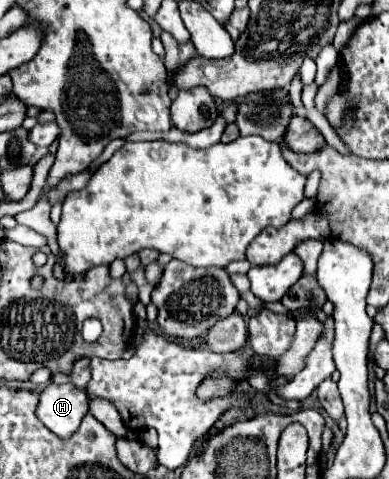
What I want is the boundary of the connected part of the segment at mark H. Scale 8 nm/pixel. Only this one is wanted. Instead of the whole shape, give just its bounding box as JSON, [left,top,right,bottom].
[37,383,89,437]

